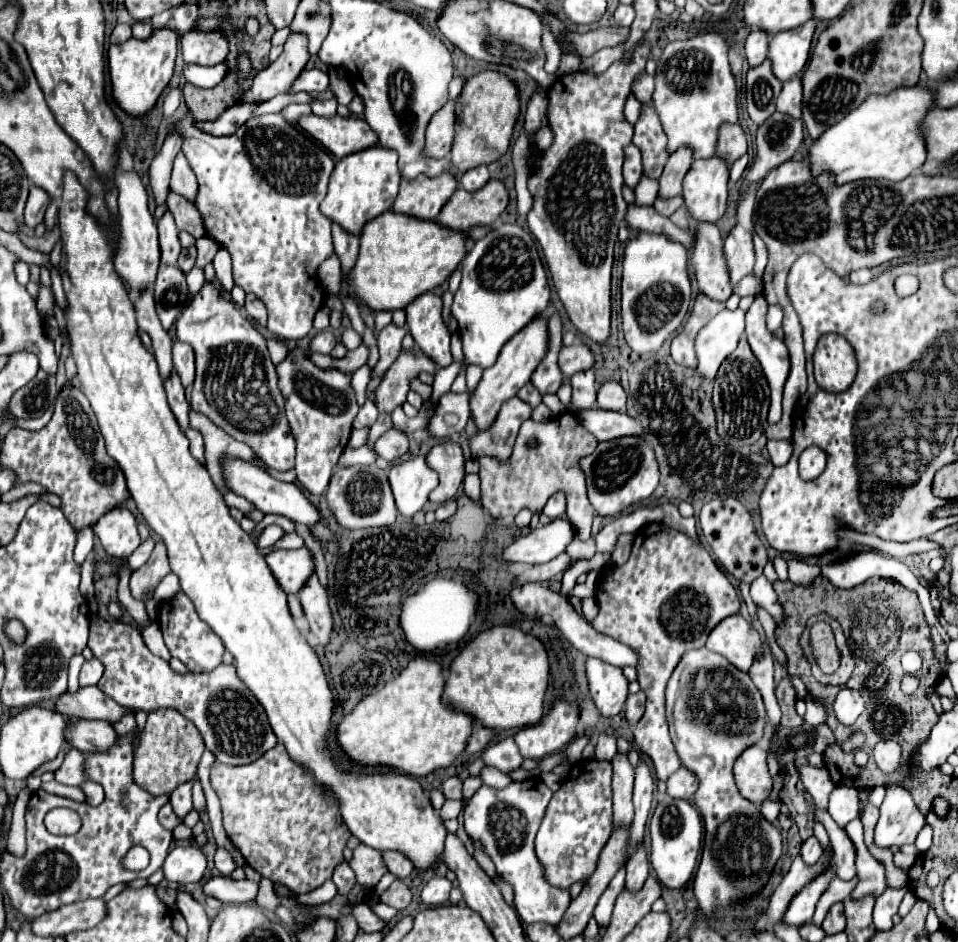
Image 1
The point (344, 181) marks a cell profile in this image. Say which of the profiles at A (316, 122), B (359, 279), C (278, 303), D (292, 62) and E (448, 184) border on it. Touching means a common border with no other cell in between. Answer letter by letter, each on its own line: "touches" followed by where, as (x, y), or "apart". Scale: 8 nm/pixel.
A: touches (356, 152)
B: touches (372, 219)
C: touches (326, 194)
D: apart
E: touches (397, 193)

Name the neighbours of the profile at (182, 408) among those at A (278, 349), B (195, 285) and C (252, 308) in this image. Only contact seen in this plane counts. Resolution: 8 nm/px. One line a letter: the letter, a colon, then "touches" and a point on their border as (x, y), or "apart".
A: apart
B: apart
C: apart

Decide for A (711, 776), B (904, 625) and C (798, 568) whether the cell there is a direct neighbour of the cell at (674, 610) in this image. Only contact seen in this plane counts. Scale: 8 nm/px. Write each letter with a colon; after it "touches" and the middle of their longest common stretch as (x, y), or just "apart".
A: touches (687, 651)
B: apart
C: apart

